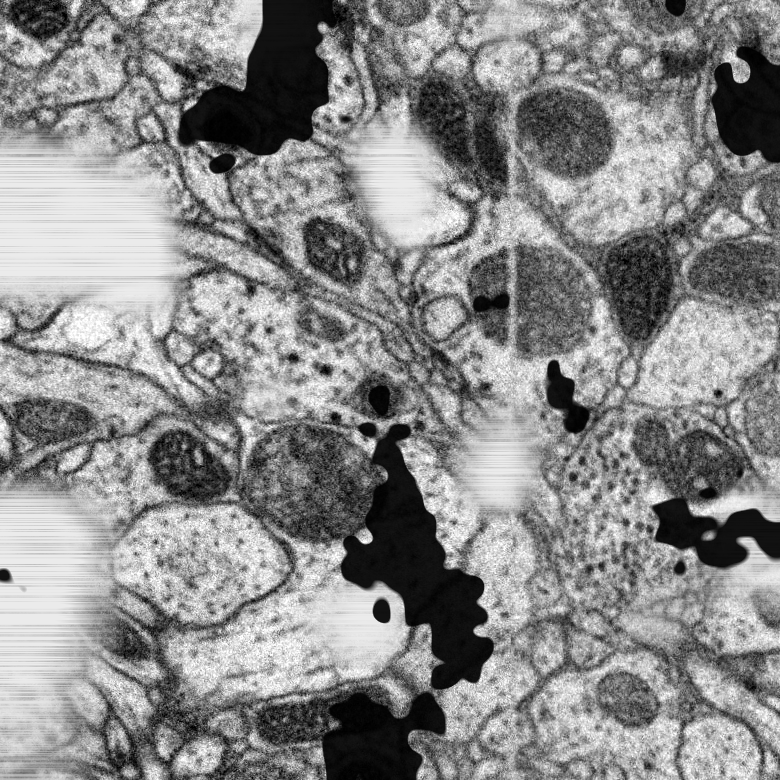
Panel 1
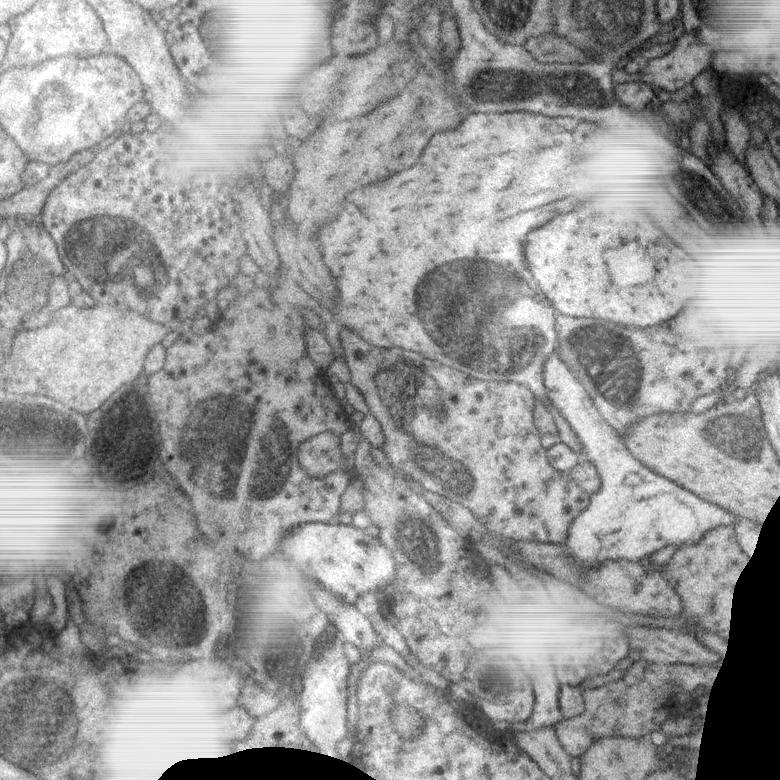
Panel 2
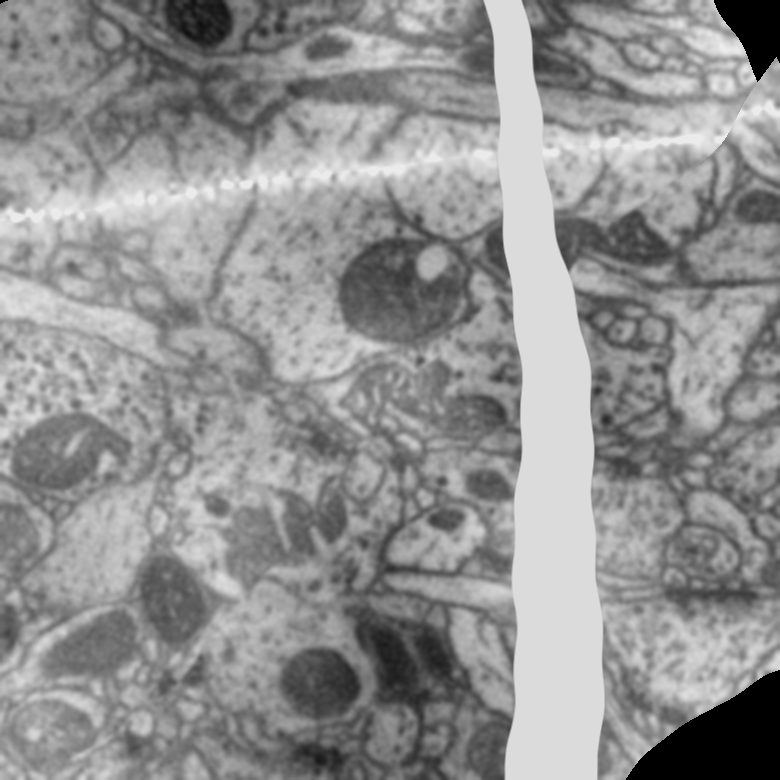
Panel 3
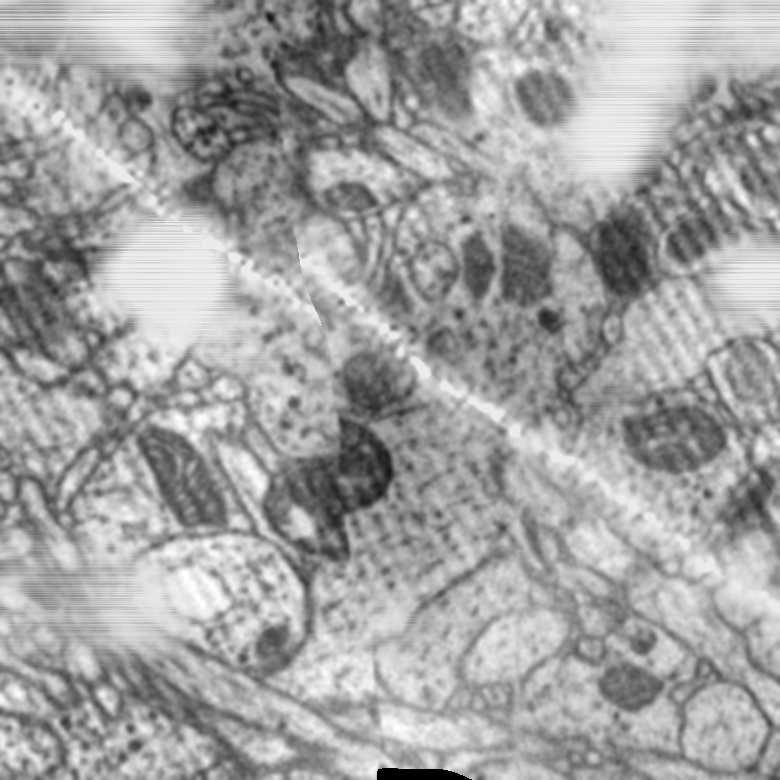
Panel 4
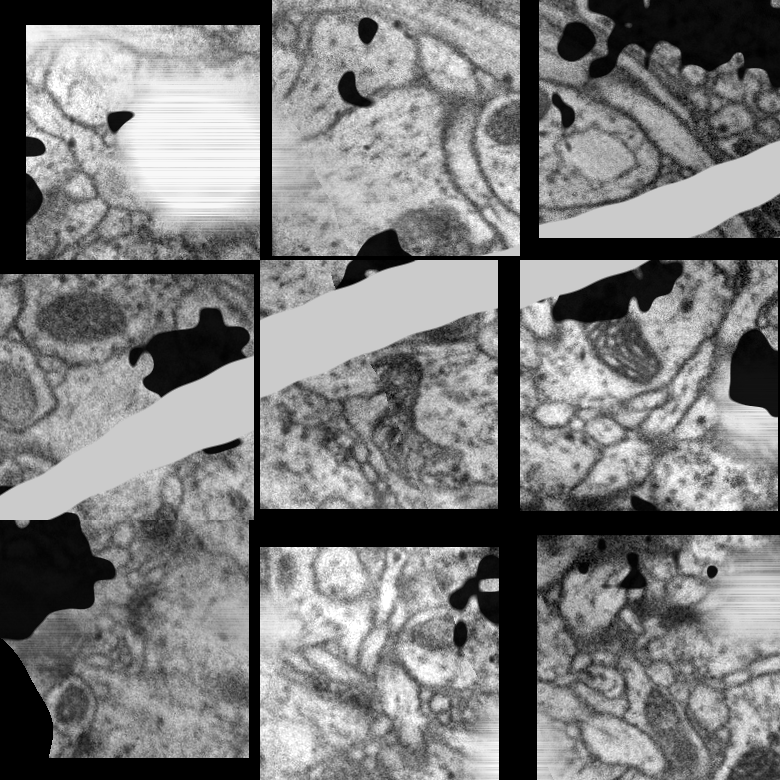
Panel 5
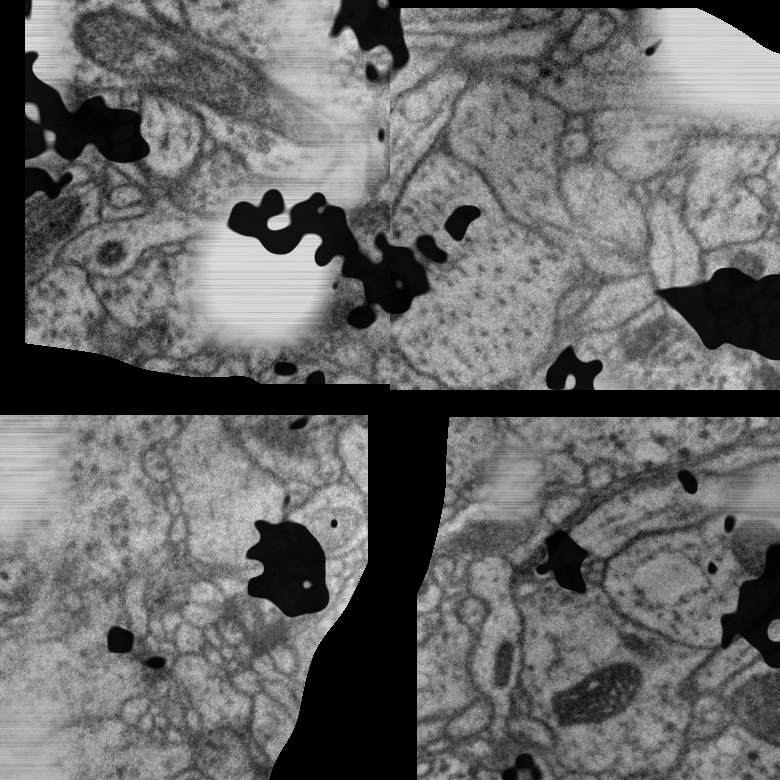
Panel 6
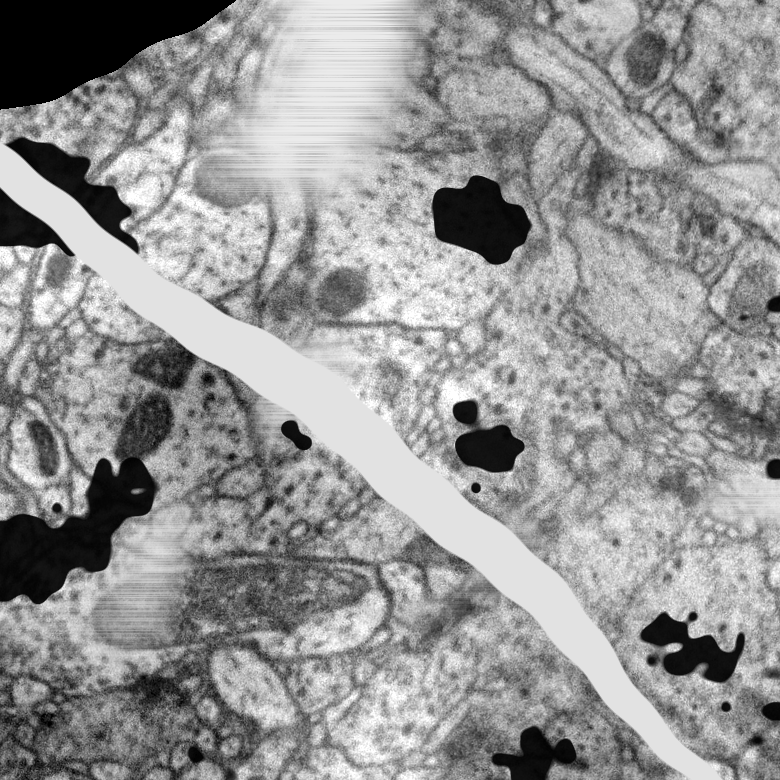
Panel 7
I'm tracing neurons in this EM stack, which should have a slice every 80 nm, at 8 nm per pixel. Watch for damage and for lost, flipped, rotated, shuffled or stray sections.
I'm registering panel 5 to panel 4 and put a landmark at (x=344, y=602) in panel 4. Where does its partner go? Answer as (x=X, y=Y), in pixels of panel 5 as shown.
(x=440, y=161)

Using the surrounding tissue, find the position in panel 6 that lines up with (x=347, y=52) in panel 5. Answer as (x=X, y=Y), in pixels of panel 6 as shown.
(x=517, y=134)

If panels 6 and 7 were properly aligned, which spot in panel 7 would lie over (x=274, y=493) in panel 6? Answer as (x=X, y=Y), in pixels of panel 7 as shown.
(x=688, y=285)

